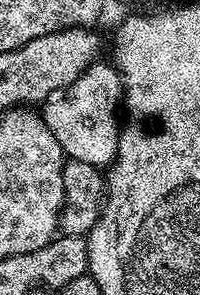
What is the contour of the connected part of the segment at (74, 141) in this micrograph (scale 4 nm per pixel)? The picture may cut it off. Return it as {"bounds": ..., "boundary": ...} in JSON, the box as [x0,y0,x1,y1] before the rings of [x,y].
{"bounds":[43,61,123,168],"boundary":[[[94,61],[63,92],[44,103],[43,117],[47,128],[51,128],[51,136],[59,140],[66,159],[83,160],[83,164],[105,168],[117,154],[121,135],[119,107],[123,102],[123,79],[116,66],[101,61]]]}

